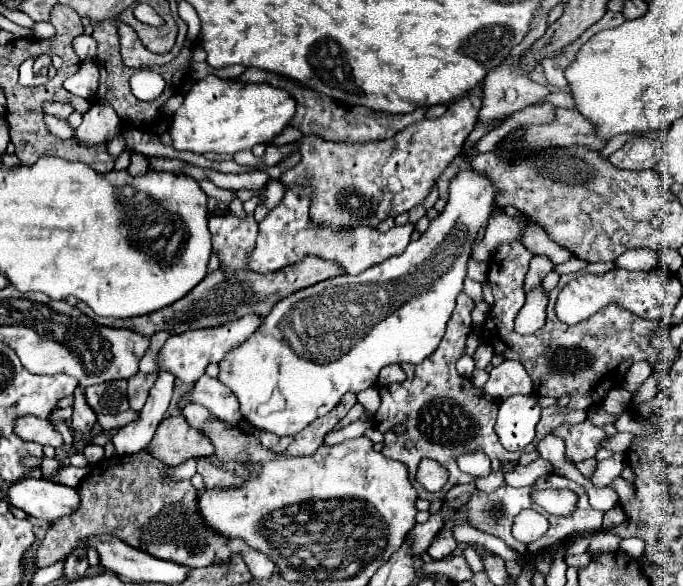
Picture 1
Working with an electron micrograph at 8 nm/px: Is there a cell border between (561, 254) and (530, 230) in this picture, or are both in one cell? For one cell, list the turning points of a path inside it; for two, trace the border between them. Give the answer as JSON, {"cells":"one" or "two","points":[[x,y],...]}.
{"cells":"one","points":[[546,245]]}

